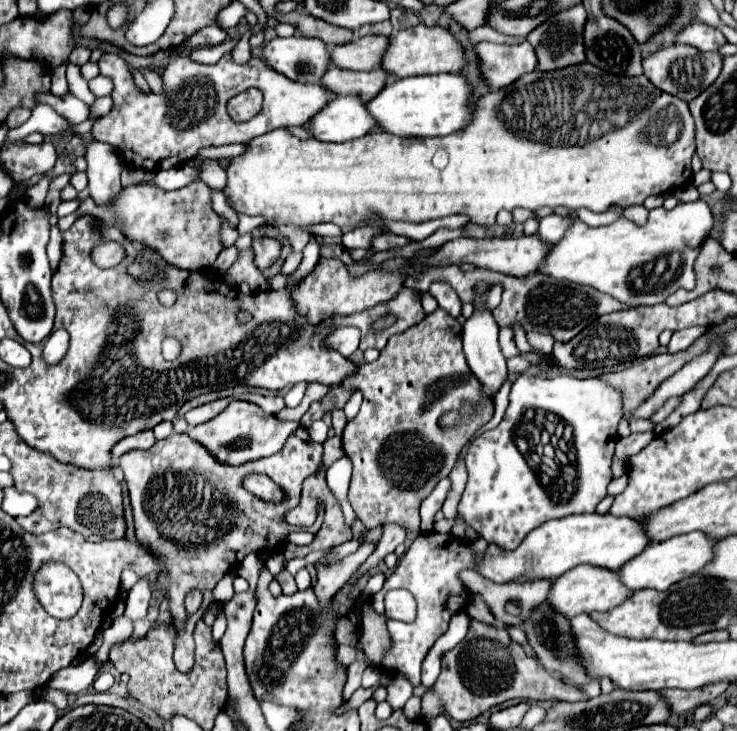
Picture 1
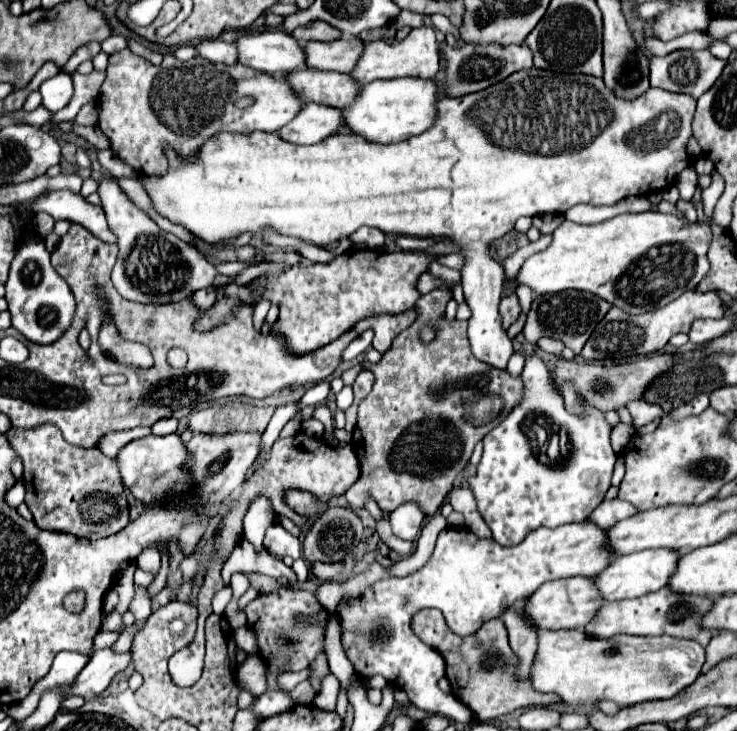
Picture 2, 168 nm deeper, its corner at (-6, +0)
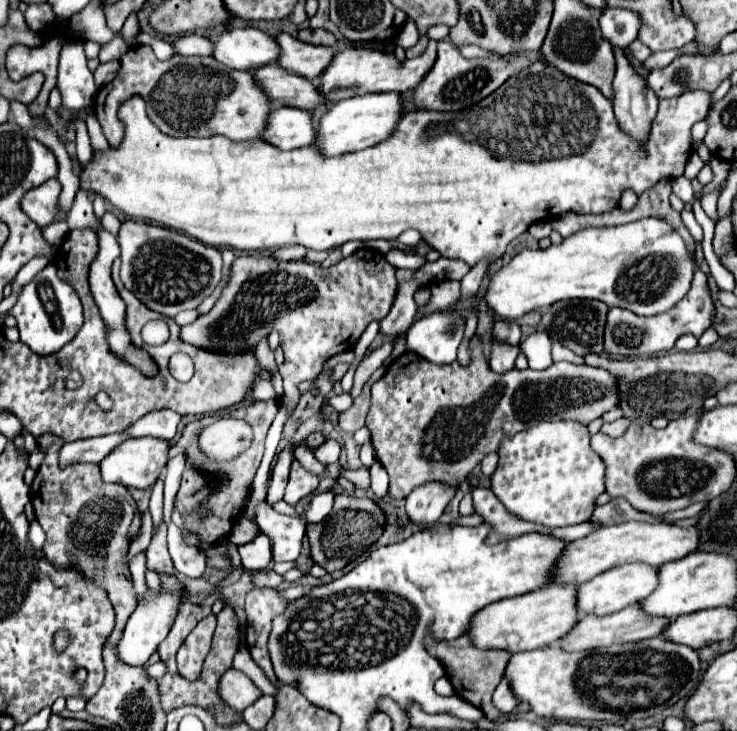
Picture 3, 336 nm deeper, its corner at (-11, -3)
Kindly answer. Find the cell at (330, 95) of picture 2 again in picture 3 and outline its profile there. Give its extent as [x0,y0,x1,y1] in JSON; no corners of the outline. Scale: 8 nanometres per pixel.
[253,63,327,111]

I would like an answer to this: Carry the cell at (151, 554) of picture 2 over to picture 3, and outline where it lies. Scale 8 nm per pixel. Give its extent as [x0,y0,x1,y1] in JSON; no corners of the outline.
[149,479,163,535]

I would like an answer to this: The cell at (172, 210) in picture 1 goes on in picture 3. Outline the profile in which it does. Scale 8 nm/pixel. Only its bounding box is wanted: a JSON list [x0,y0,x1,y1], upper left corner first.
[181,249,397,401]

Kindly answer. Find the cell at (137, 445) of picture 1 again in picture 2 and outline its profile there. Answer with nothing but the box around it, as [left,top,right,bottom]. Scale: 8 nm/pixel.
[94,426,150,458]

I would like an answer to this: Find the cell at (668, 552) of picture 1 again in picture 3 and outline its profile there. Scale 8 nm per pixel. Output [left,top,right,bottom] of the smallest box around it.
[577,563,659,615]

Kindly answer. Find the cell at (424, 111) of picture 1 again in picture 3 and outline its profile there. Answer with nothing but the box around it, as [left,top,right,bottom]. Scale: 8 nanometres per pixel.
[315,93,405,155]

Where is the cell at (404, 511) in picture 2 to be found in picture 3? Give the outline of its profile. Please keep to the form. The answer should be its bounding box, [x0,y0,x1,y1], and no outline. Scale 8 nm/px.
[405,483,455,529]

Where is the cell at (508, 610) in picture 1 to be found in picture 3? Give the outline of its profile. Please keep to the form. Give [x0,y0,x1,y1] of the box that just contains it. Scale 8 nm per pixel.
[493,679,517,713]

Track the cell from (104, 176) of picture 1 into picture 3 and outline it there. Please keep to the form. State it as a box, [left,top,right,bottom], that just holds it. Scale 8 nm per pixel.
[117,219,221,317]

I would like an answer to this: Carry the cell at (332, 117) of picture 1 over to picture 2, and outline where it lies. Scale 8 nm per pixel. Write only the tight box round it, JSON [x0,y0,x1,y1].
[278,104,342,144]

